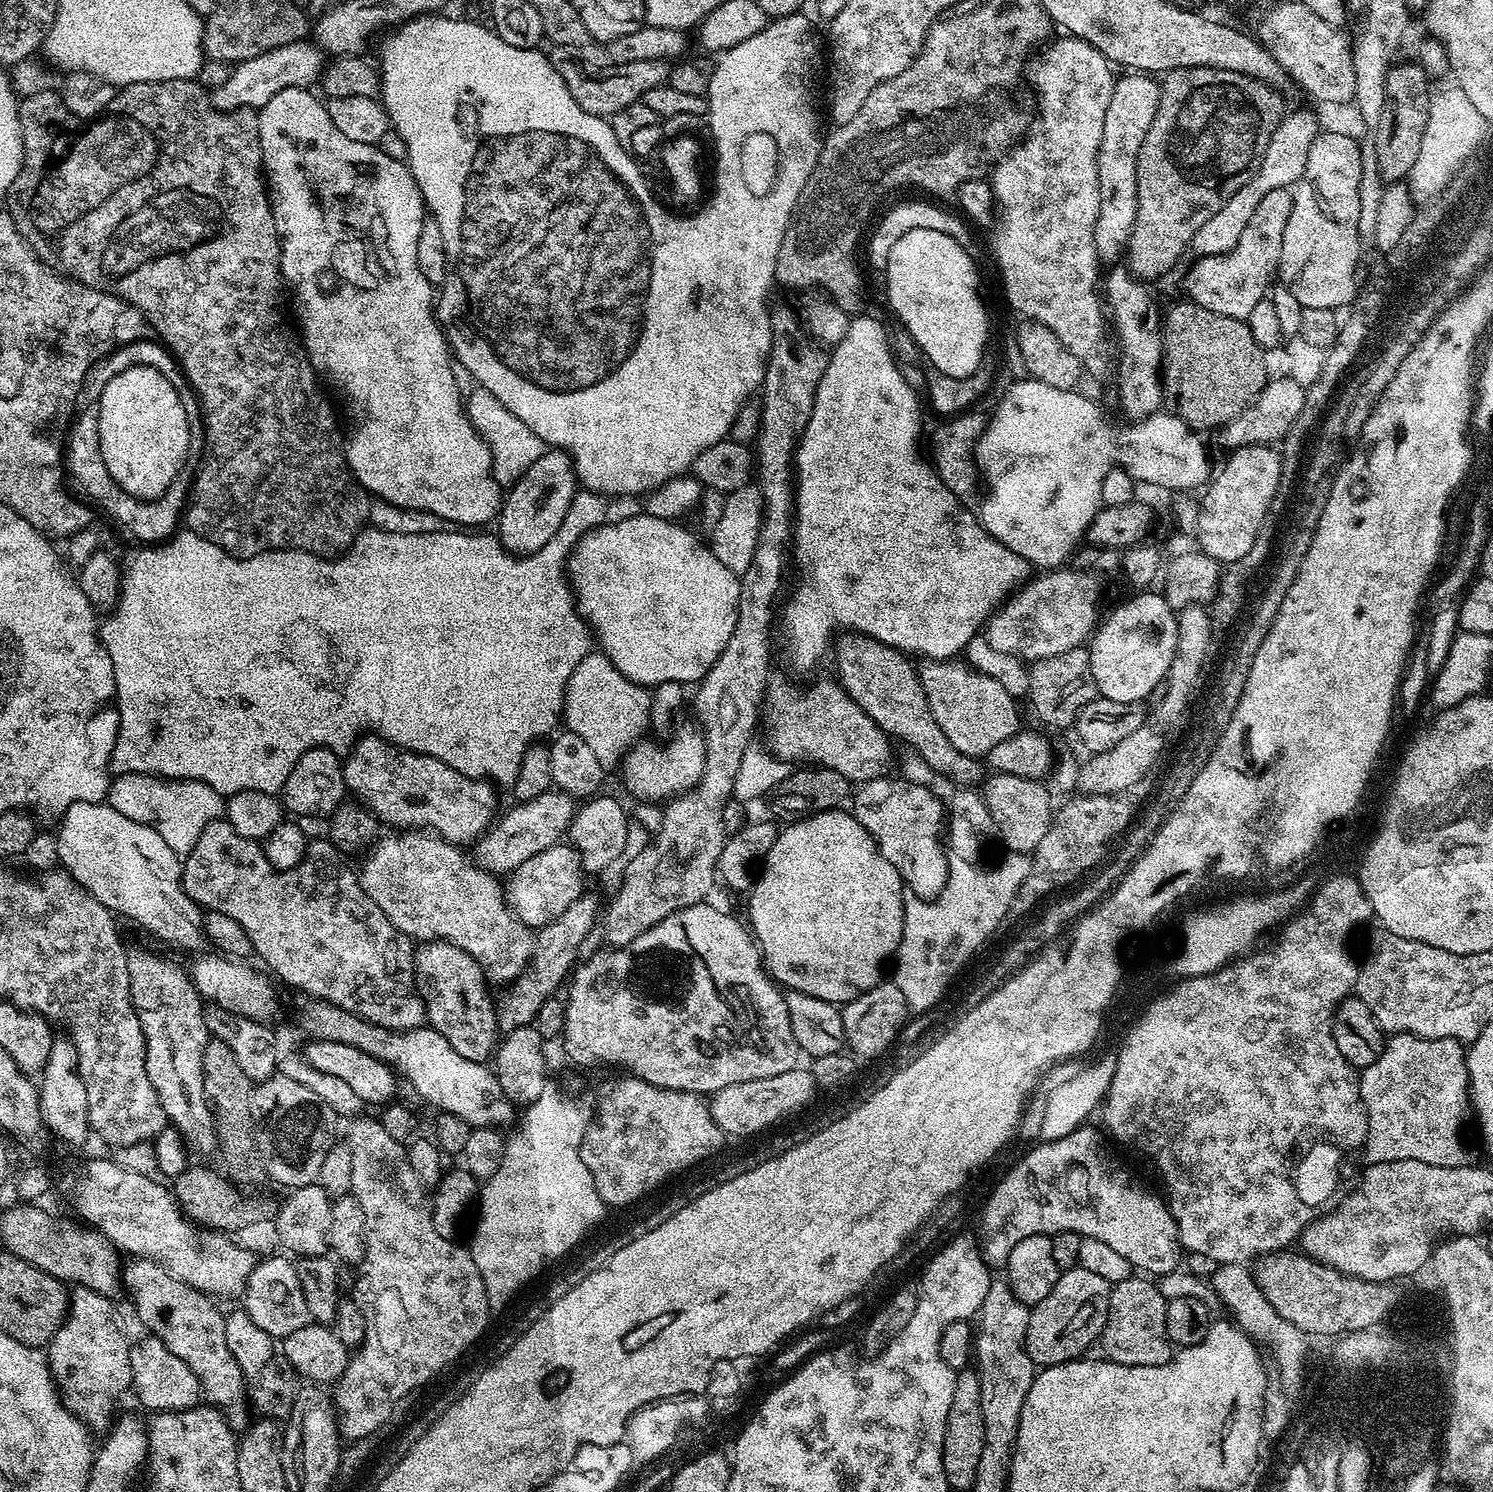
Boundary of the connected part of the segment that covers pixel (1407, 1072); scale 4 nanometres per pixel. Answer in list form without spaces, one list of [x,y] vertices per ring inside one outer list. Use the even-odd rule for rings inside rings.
[[[1409,1032],[1387,1037],[1384,1053],[1371,1066],[1359,1073],[1360,1091],[1368,1112],[1368,1160],[1371,1163],[1417,1160],[1434,1166],[1457,1168],[1469,1163],[1464,1145],[1464,1119],[1470,1116],[1470,1089],[1466,1048],[1459,1040],[1427,1040]]]

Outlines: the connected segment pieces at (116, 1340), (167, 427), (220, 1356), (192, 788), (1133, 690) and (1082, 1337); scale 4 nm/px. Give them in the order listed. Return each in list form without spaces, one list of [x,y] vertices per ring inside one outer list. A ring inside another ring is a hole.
[[[73,1287],[68,1316],[46,1348],[48,1366],[54,1373],[64,1407],[96,1434],[111,1428],[116,1399],[132,1388],[130,1339],[124,1333],[120,1316],[112,1304],[115,1303],[109,1297],[94,1290]]]
[[[136,367],[118,374],[102,390],[99,400],[100,448],[106,468],[110,470],[110,478],[118,482],[122,490],[126,490],[140,501],[158,499],[178,475],[187,456],[188,422],[186,410],[179,401],[175,386],[163,377],[156,369]]]
[[[147,1257],[131,1259],[122,1270],[122,1284],[136,1303],[136,1316],[149,1328],[155,1339],[161,1340],[170,1350],[178,1354],[200,1383],[205,1401],[221,1410],[236,1408],[246,1400],[246,1378],[226,1346],[225,1313],[215,1308],[213,1297],[199,1292]]]
[[[126,772],[117,775],[111,781],[110,791],[106,797],[118,814],[126,814],[134,822],[142,822],[142,826],[150,826],[162,834],[166,846],[174,850],[181,858],[194,850],[194,842],[198,842],[198,834],[212,820],[221,819],[226,812],[226,800],[210,786],[197,780],[170,780],[159,776],[147,776],[141,772]]]
[[[1144,590],[1133,600],[1120,604],[1096,628],[1090,640],[1090,670],[1094,674],[1096,691],[1105,700],[1114,702],[1144,702],[1147,696],[1165,683],[1165,676],[1170,670],[1174,658],[1175,644],[1178,642],[1177,613],[1164,601],[1163,595]]]
[[[1079,1266],[1061,1271],[1058,1282],[1046,1298],[1029,1311],[1028,1329],[1026,1330],[1026,1354],[1030,1354],[1032,1363],[1037,1366],[1064,1364],[1085,1355],[1088,1347],[1095,1345],[1104,1333],[1112,1285]]]

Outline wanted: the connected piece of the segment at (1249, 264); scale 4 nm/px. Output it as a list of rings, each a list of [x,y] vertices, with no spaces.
[[[1287,187],[1270,190],[1251,215],[1236,248],[1216,256],[1202,256],[1195,261],[1197,264],[1184,280],[1188,287],[1187,299],[1198,306],[1206,306],[1206,310],[1214,310],[1214,314],[1247,320],[1250,310],[1265,300],[1277,275],[1282,258],[1282,234],[1286,234],[1291,209],[1292,192]]]

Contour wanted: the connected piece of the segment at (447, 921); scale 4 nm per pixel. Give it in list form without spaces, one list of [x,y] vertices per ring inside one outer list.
[[[400,830],[396,836],[381,835],[367,853],[368,861],[358,868],[362,890],[390,918],[404,936],[416,942],[445,940],[447,944],[466,950],[480,963],[484,979],[493,985],[507,986],[523,974],[536,949],[537,933],[523,924],[508,906],[506,888],[495,875],[480,867],[463,847],[451,844],[442,837],[423,830]]]

